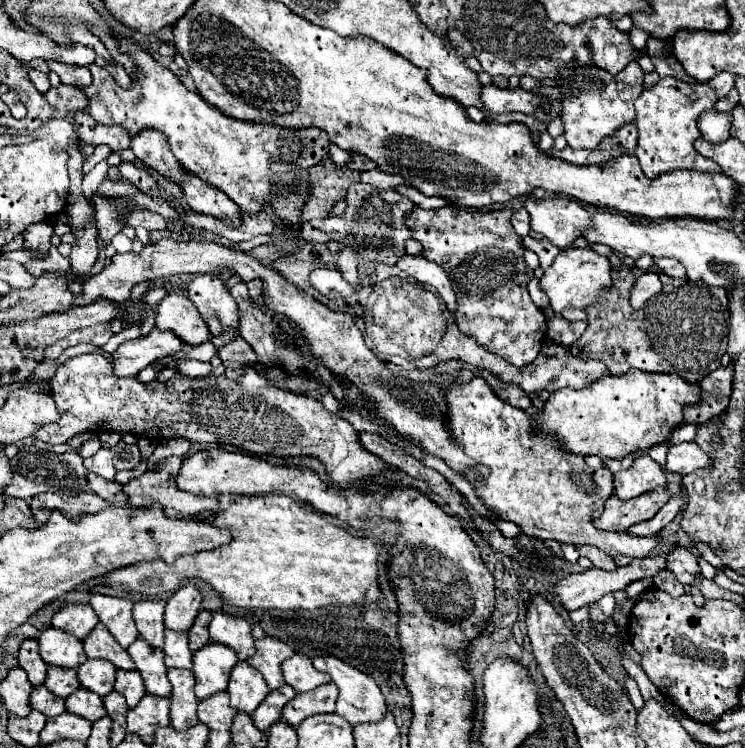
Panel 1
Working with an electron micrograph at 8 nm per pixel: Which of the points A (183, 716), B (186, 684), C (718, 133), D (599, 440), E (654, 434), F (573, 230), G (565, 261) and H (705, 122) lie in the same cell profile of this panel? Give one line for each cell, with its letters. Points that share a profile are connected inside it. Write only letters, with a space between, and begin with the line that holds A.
A B
C H
D E
F
G

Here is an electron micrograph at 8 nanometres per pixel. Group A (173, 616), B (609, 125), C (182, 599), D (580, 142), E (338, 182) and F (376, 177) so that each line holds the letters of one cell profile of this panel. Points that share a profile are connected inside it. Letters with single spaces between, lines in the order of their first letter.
A C
B D
E
F

